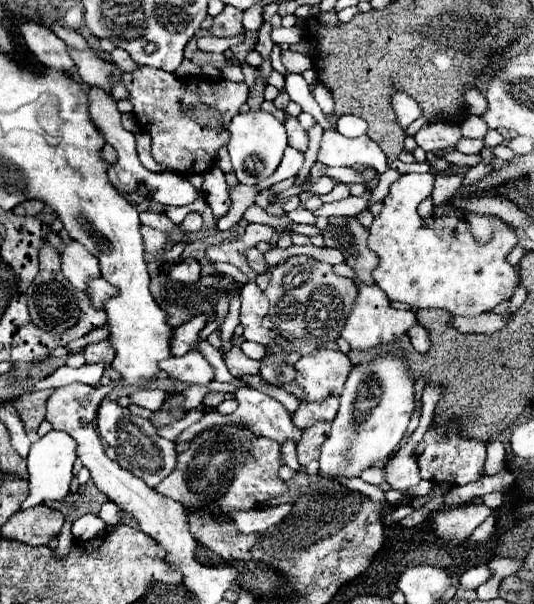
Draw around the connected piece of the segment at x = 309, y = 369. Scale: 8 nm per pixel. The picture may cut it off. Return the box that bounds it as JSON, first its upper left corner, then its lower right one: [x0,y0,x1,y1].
[296,349,352,401]

